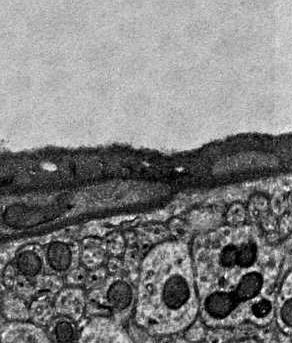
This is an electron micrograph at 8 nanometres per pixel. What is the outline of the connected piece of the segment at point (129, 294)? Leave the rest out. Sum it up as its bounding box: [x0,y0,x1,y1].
[84,274,136,325]

